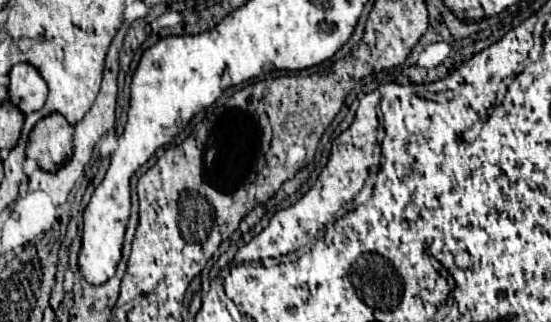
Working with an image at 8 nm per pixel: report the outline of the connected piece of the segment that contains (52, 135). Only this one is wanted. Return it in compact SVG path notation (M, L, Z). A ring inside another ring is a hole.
M51 114L39 120L29 134L27 158L33 158L41 170L53 172L65 166L65 162L69 162L71 156L73 156L73 128L69 126L69 122L61 114Z

